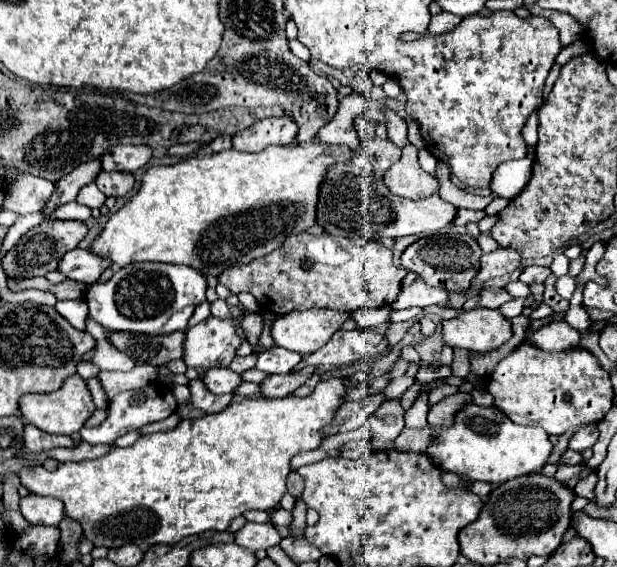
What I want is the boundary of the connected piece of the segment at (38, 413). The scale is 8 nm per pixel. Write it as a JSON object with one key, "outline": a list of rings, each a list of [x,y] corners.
{"outline":[[[74,374],[74,376],[68,376],[66,384],[52,394],[26,394],[26,396],[22,396],[20,410],[22,410],[22,416],[26,422],[34,424],[36,428],[40,428],[48,434],[74,434],[74,432],[80,432],[80,428],[92,416],[96,406],[92,402],[92,394],[88,390],[86,380],[82,380],[78,374]]]}

